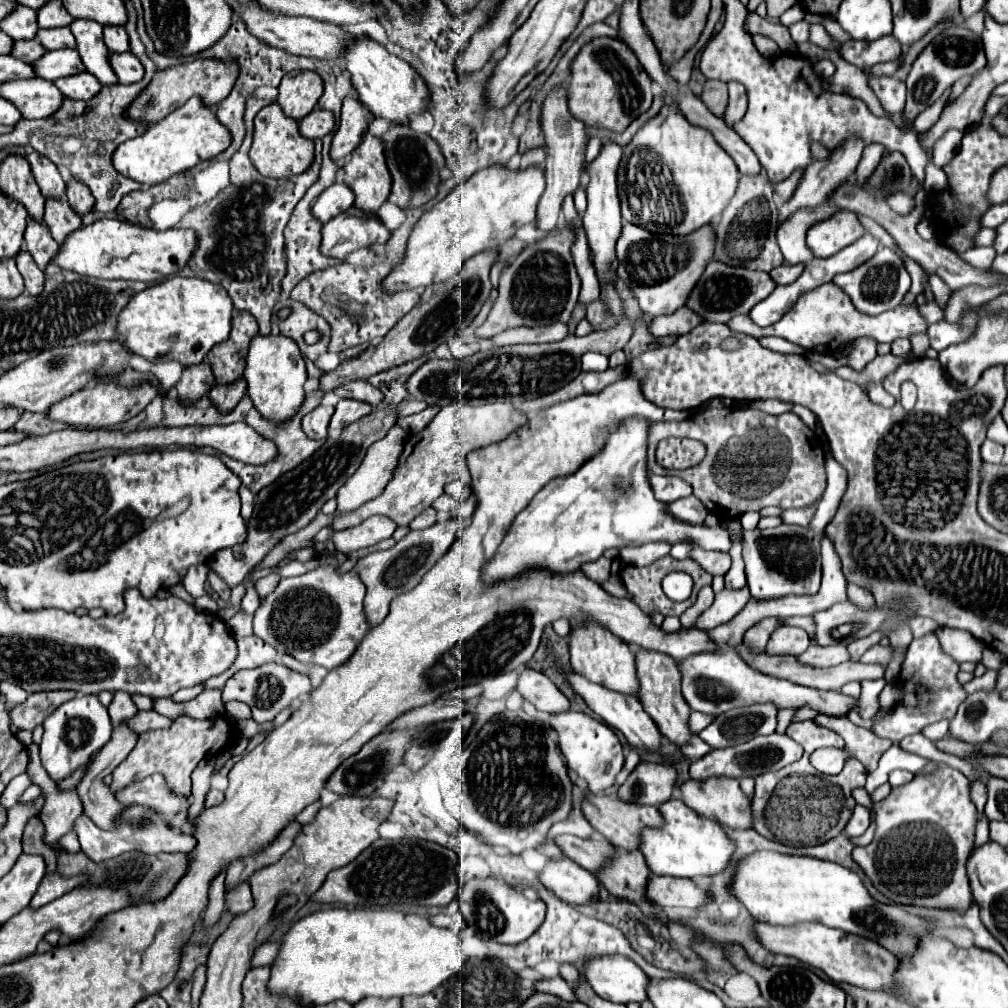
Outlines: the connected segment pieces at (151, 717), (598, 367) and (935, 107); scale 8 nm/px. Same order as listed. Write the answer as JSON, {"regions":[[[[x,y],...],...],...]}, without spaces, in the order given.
{"regions":[[[[150,710],[150,712],[138,712],[128,724],[134,732],[140,734],[140,732],[154,730],[154,728],[168,728],[172,724],[172,718],[166,718],[154,710]]],[[[589,352],[581,358],[581,370],[584,372],[602,372],[609,367],[608,357]]],[[[942,96],[942,98],[936,100],[932,106],[928,106],[928,108],[916,118],[916,122],[914,122],[914,130],[916,130],[916,132],[926,132],[928,128],[932,128],[932,126],[936,124],[936,120],[940,118],[946,100],[948,100],[948,98]]]]}

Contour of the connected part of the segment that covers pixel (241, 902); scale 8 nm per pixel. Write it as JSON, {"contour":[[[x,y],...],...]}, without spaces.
{"contour":[[[240,882],[236,888],[226,890],[224,892],[224,904],[226,908],[240,916],[244,912],[248,912],[252,908],[252,892],[250,892],[250,884],[248,882]]]}

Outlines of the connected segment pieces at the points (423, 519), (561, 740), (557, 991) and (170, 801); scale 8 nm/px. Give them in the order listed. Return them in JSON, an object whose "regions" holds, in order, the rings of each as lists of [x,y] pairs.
{"regions":[[[[424,510],[424,512],[420,512],[408,526],[410,528],[414,528],[414,530],[420,530],[420,528],[428,528],[428,526],[432,526],[436,522],[436,510]]],[[[568,710],[568,712],[550,714],[550,726],[558,734],[558,744],[566,758],[566,764],[580,778],[584,778],[588,782],[588,788],[592,794],[602,794],[606,788],[614,786],[616,774],[624,766],[624,756],[622,756],[622,744],[620,744],[616,732],[608,724],[594,720],[582,712]]],[[[550,978],[550,980],[542,980],[538,986],[536,986],[540,992],[548,992],[548,994],[554,994],[566,1002],[572,1002],[572,1000],[578,1000],[574,990],[562,980],[562,978]]],[[[152,774],[136,784],[132,788],[126,788],[124,792],[118,792],[116,798],[128,806],[128,804],[144,804],[150,808],[156,808],[158,812],[164,812],[164,816],[176,816],[182,808],[188,806],[188,798],[174,792],[162,774]]]]}

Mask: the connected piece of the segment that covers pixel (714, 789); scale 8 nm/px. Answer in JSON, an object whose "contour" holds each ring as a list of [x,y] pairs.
{"contour":[[[712,778],[708,782],[688,780],[686,784],[680,786],[678,796],[688,808],[696,810],[700,816],[714,818],[716,822],[730,826],[732,830],[752,828],[752,800],[744,796],[744,792],[738,786],[738,780],[732,780],[732,778]]]}

